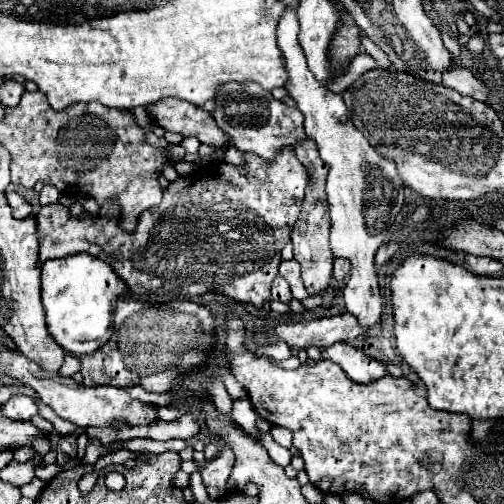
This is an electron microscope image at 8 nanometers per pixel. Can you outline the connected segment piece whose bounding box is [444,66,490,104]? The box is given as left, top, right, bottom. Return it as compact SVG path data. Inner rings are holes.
M458 66L458 70L450 70L444 76L444 84L448 88L454 88L456 92L460 92L462 96L470 96L470 98L474 98L478 102L490 104L490 90L468 68Z

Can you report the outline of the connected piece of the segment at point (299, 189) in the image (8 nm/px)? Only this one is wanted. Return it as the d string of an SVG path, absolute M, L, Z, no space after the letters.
M284 150L274 162L248 154L248 162L242 168L226 162L198 168L192 176L180 176L176 182L170 182L170 186L164 190L162 202L138 216L138 224L132 234L122 232L116 224L114 200L104 202L98 216L84 212L78 218L72 216L70 210L60 202L46 204L38 212L38 240L42 246L40 262L86 252L110 264L112 270L124 282L128 282L132 294L198 296L216 292L262 308L264 300L270 300L270 286L278 276L278 266L282 262L280 250L286 246L286 242L290 242L292 226L302 210L306 174L306 168L298 162L292 150Z

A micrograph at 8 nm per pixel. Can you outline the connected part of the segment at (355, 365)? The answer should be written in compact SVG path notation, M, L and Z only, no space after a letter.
M336 342L328 348L324 348L322 358L336 362L348 374L348 378L358 384L368 384L368 382L378 380L388 374L384 362L378 362L378 360L366 356L362 350L346 344L346 342Z

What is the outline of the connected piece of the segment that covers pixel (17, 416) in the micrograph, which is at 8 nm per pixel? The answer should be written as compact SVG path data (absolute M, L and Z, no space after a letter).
M16 394L2 404L2 414L10 420L24 420L26 422L34 414L38 414L36 400L30 396L24 396L24 394Z

